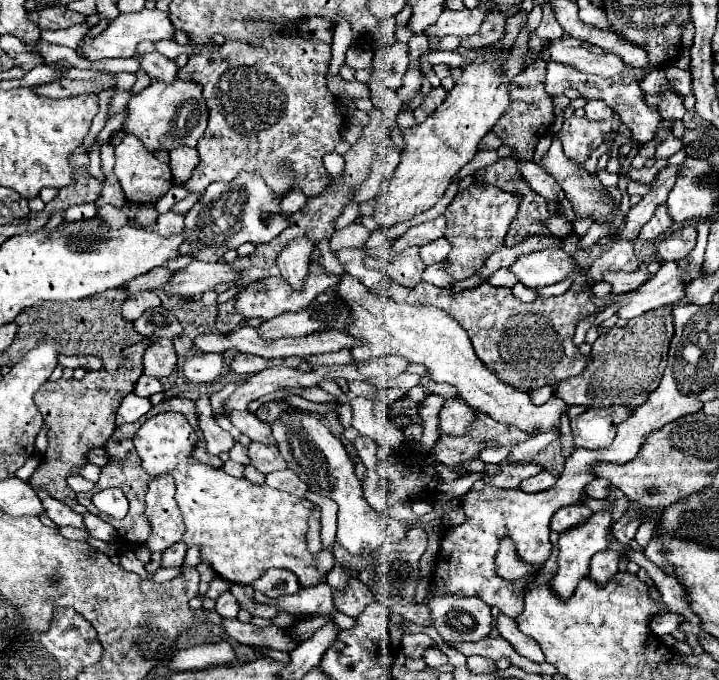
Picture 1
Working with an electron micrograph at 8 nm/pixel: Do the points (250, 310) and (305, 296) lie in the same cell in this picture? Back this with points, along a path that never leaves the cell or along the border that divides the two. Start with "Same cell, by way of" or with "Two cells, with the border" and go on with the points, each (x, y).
Same cell, by way of (250, 311)

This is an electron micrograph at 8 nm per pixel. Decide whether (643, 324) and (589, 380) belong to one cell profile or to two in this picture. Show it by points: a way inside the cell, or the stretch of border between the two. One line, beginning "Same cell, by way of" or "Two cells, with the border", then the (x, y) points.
Same cell, by way of (603, 374)

